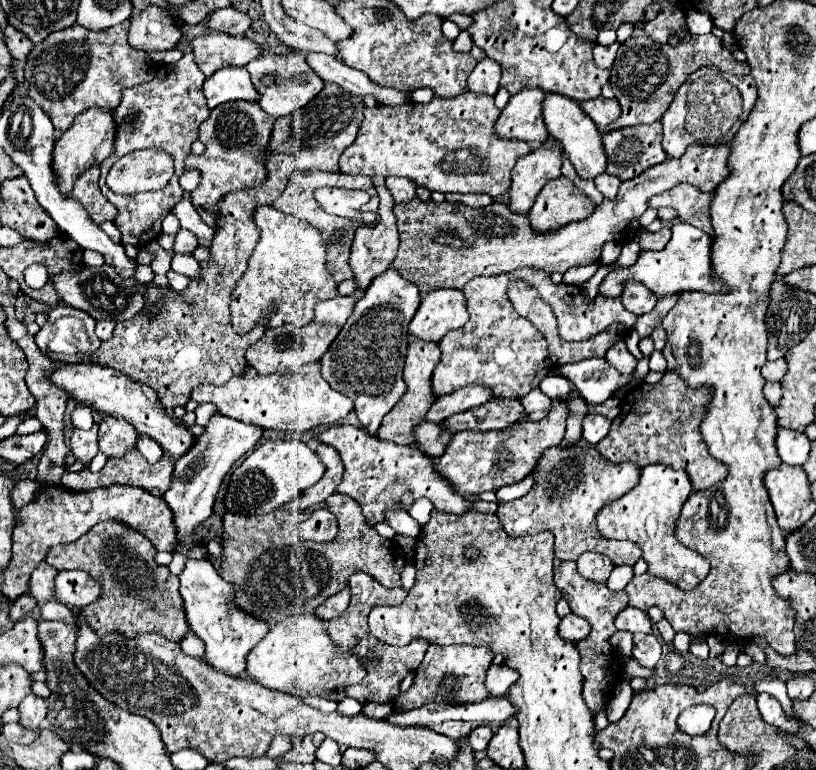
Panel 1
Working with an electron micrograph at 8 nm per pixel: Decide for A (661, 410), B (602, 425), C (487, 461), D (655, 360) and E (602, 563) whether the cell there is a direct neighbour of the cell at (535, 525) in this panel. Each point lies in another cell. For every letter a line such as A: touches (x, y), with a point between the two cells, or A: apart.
A: touches (615, 463)
B: touches (588, 442)
C: touches (540, 455)
D: apart
E: touches (599, 554)

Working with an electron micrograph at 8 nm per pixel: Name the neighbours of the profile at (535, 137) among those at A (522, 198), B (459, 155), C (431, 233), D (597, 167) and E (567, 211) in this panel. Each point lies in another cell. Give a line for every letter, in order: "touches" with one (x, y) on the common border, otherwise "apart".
A: touches (540, 144)
B: touches (508, 139)
C: apart
D: touches (542, 116)
E: apart

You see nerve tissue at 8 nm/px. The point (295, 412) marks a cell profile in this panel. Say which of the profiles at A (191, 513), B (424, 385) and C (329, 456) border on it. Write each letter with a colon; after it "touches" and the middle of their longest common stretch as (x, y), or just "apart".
A: touches (240, 419)
B: apart
C: apart

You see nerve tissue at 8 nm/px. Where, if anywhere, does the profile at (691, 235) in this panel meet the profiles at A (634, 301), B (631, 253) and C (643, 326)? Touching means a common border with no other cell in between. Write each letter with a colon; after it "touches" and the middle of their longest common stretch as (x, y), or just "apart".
A: touches (642, 285)
B: touches (628, 265)
C: touches (668, 296)

